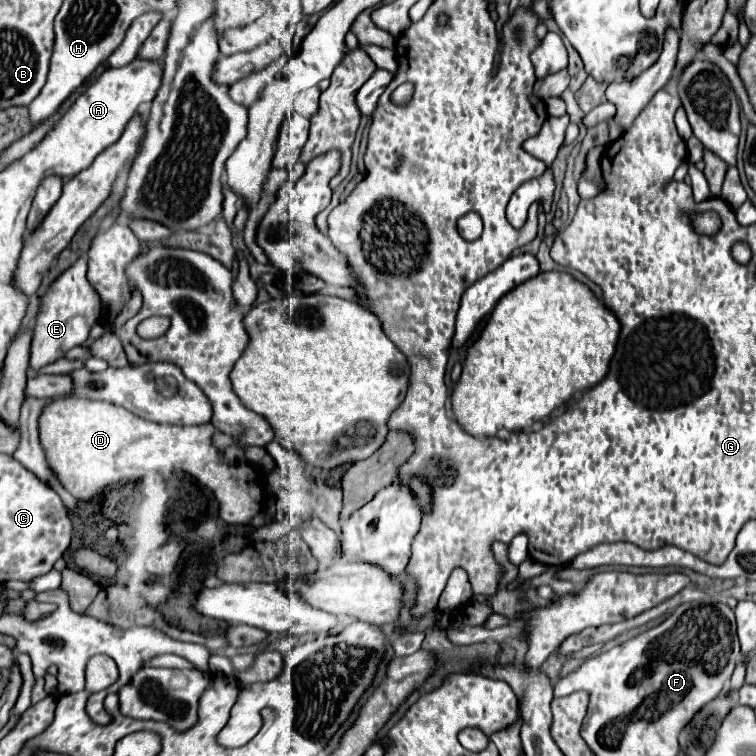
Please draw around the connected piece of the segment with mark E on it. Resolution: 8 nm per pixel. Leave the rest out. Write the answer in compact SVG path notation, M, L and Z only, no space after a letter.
M78 258L72 268L60 274L60 278L52 284L52 288L42 298L42 306L34 322L30 368L38 372L40 368L64 358L70 348L86 344L90 330L98 322L98 318L100 318L98 294L86 280L86 260Z

